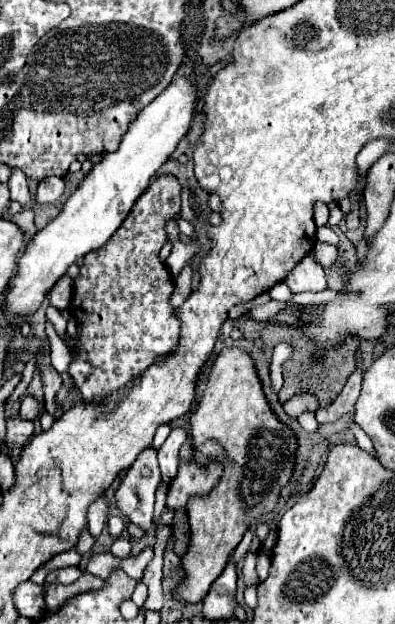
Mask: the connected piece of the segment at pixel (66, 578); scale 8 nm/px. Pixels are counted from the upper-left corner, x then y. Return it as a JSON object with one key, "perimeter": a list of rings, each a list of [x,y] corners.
{"perimeter":[[[64,567],[64,569],[58,569],[52,573],[52,581],[68,585],[68,583],[74,583],[80,575],[82,575],[80,567]]]}

